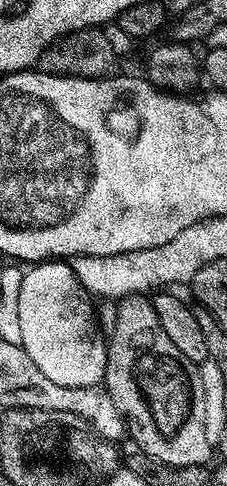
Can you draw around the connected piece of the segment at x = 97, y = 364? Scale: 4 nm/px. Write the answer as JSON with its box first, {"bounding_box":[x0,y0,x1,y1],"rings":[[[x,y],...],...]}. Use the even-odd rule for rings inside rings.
{"bounding_box":[19,261,107,387],"rings":[[[42,261],[22,274],[19,285],[21,347],[55,385],[95,387],[105,377],[107,339],[97,328],[94,300],[65,261]]]}

